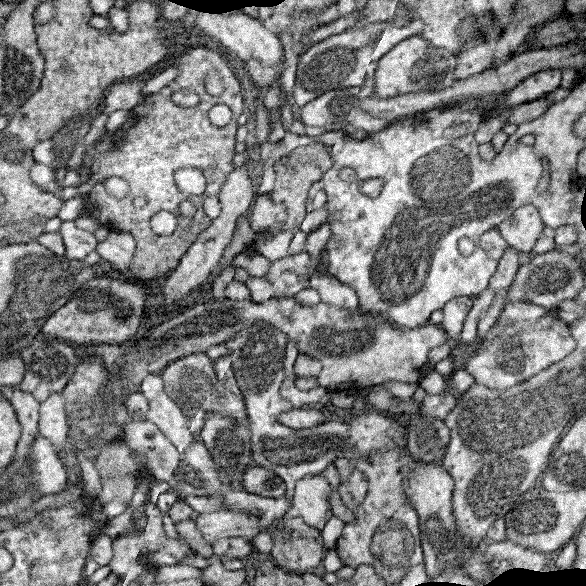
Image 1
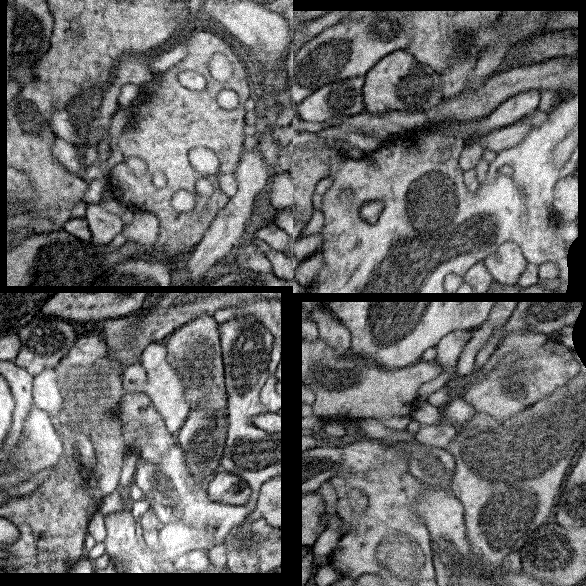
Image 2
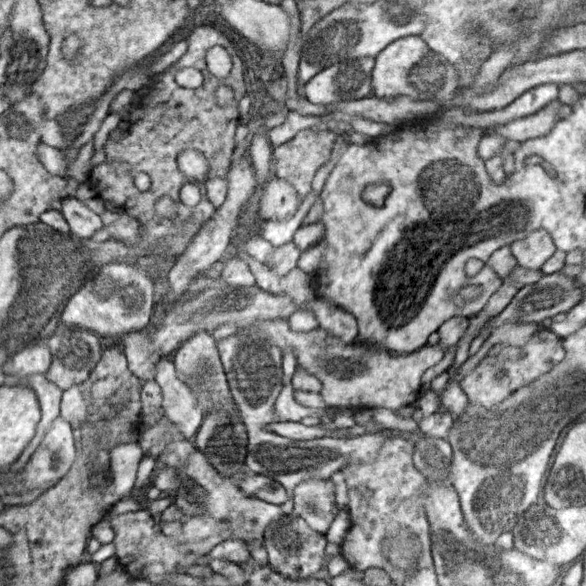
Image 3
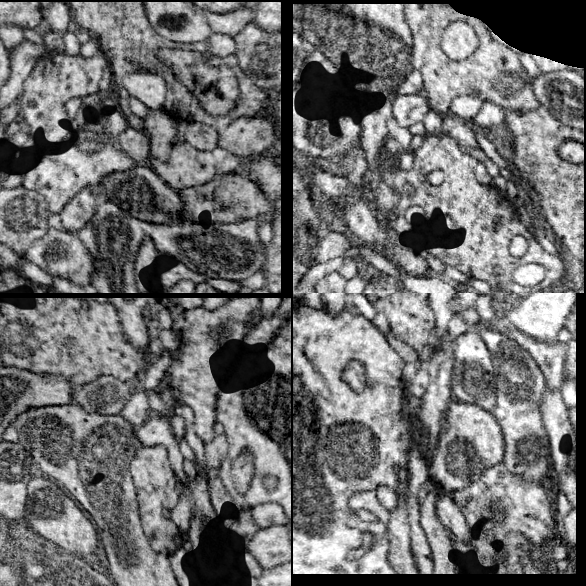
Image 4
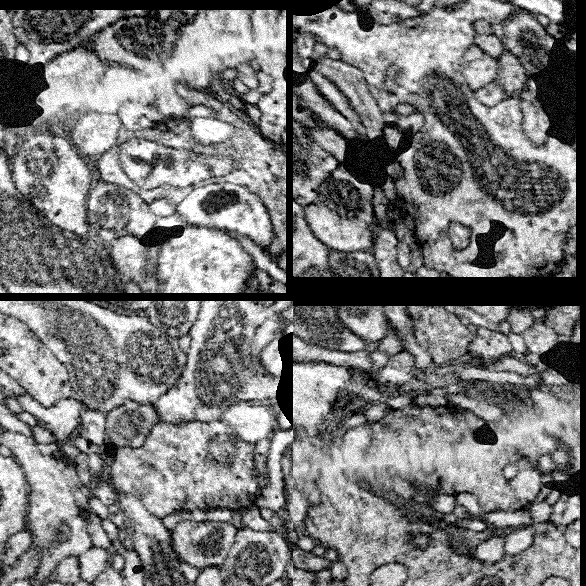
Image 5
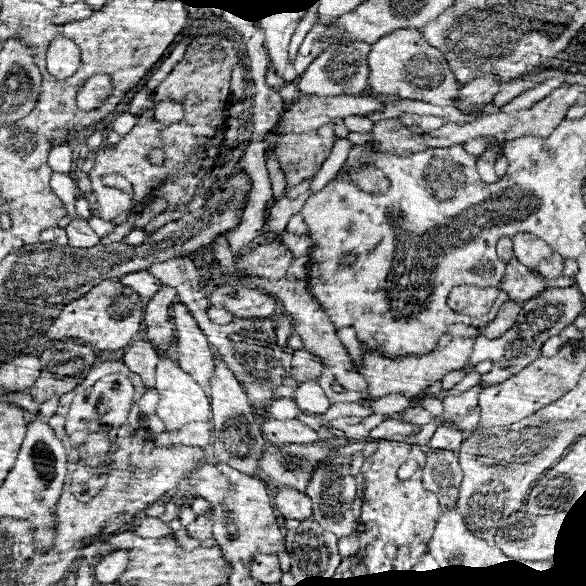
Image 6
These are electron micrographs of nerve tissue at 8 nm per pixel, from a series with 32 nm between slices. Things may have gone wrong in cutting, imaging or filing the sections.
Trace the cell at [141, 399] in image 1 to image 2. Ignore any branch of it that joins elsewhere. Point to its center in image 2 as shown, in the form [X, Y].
[135, 380]

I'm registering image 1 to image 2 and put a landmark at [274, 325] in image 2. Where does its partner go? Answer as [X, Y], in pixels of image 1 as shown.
[285, 324]

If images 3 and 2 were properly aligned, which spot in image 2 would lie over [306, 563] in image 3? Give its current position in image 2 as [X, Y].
[266, 562]

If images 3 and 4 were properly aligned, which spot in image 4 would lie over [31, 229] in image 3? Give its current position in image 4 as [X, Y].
[409, 57]

